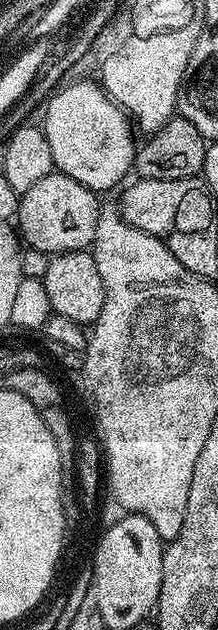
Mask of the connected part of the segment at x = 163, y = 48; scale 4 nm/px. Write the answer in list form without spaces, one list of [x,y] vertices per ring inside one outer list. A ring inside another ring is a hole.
[[[200,19],[185,30],[176,33],[155,33],[155,37],[147,37],[144,33],[138,34],[138,39],[129,39],[118,51],[113,51],[105,59],[101,67],[100,86],[105,88],[106,95],[130,116],[138,132],[152,133],[163,129],[169,119],[174,118],[177,111],[177,95],[181,92],[181,83],[185,80],[187,61],[191,61],[191,53],[201,36]]]

